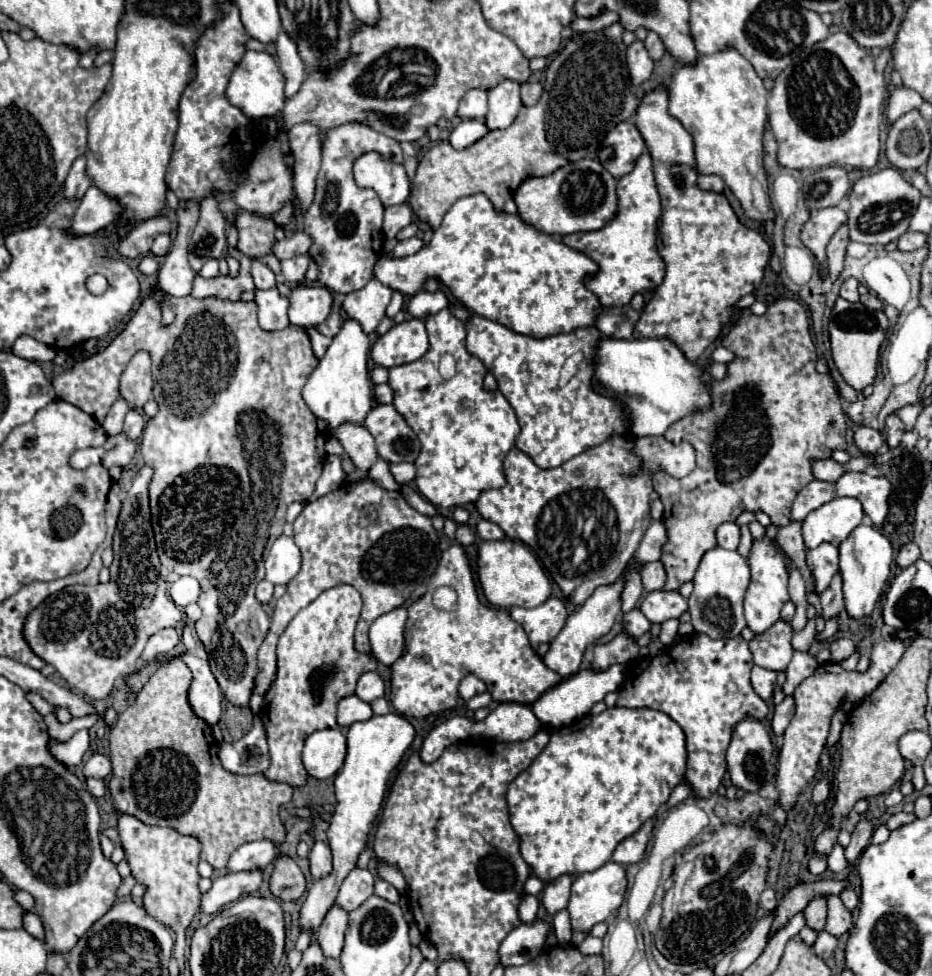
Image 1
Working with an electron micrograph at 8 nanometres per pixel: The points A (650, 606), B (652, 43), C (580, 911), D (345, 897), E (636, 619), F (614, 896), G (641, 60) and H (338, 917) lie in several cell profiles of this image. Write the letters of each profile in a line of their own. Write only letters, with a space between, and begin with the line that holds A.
A
B
C F
D
E
G
H

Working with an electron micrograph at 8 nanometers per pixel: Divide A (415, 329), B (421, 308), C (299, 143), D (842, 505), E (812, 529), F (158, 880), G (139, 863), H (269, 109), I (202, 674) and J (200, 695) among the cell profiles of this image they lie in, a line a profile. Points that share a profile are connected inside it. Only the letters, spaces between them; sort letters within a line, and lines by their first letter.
A
B
C
D E
F G
H
I J

